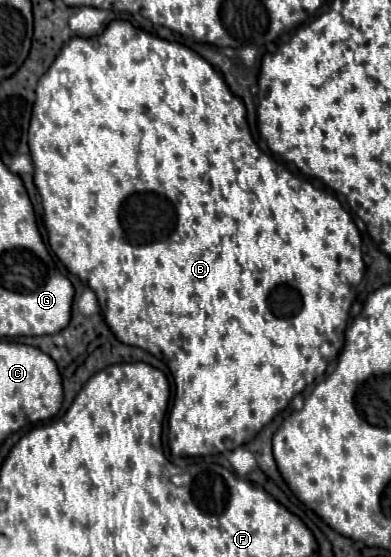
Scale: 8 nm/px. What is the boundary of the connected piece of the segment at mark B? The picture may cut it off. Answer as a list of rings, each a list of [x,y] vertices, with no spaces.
[[[111,21],[103,33],[93,37],[73,37],[39,79],[35,93],[37,101],[29,125],[29,149],[35,165],[33,179],[43,199],[43,221],[49,233],[49,245],[63,265],[85,279],[95,291],[115,337],[121,343],[141,347],[165,359],[171,369],[175,377],[175,401],[169,415],[171,453],[195,457],[245,445],[289,405],[293,387],[295,393],[301,393],[327,371],[327,365],[335,361],[343,347],[355,287],[361,283],[365,271],[361,235],[353,217],[333,193],[293,175],[283,163],[257,147],[247,127],[243,101],[229,91],[223,75],[209,61],[193,49],[145,33],[129,21]]]

